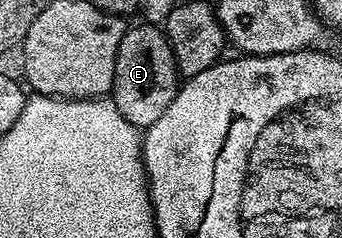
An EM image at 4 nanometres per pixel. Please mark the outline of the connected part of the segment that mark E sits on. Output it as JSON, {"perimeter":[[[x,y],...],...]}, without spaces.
{"perimeter":[[[158,25],[141,26],[131,26],[120,41],[112,98],[125,119],[132,121],[132,125],[139,129],[145,129],[163,115],[168,105],[172,105],[180,86],[180,76],[165,30]]]}

